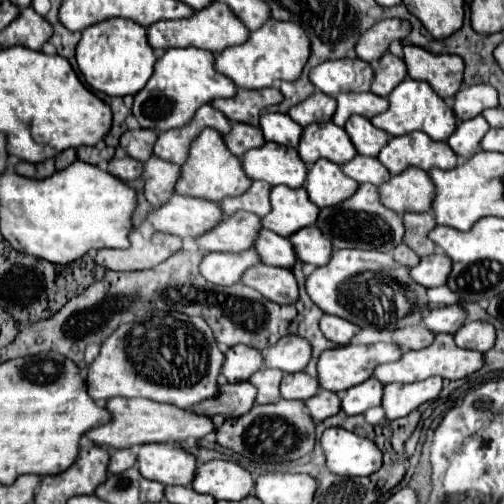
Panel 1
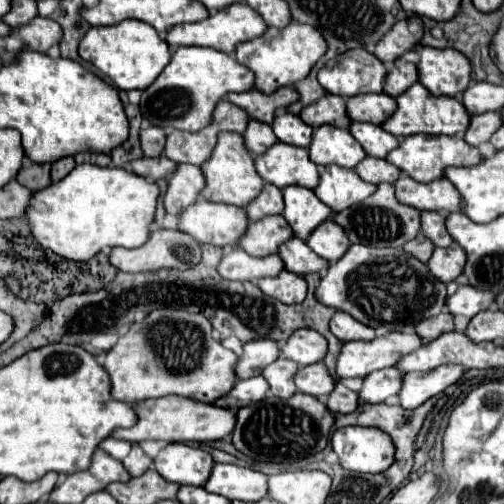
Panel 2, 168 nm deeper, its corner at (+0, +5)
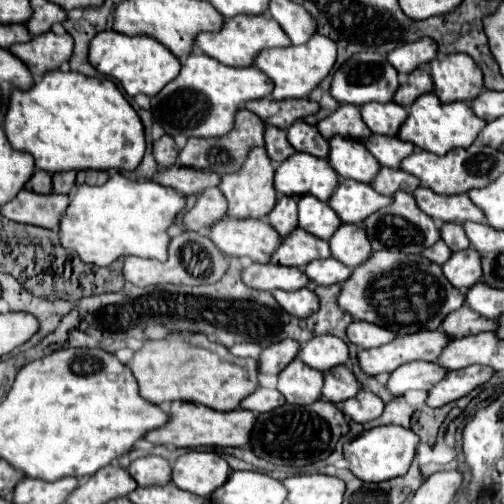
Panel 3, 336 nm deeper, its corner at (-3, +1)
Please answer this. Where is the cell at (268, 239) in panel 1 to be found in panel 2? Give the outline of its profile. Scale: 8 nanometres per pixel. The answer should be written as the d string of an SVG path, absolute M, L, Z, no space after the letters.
M297 237L291 239L289 243L283 243L279 255L285 261L285 267L291 273L297 273L297 275L325 273L327 267L329 267L329 261L325 261L317 253L309 251L309 247L301 239L297 239Z

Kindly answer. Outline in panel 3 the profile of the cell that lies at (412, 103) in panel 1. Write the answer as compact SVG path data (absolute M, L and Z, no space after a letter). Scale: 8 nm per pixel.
M424 93L410 105L408 117L402 123L398 137L414 143L416 147L420 147L424 151L430 151L436 155L446 155L450 149L470 147L476 141L476 135L480 133L480 129L484 125L486 125L484 119L476 117L466 101L440 103L440 99L434 93Z

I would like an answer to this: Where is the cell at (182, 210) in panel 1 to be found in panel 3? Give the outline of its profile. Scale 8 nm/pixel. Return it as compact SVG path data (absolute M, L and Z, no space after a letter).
M224 217L208 227L208 237L220 251L230 257L248 257L254 263L268 263L272 251L280 245L280 235L264 219L232 219Z

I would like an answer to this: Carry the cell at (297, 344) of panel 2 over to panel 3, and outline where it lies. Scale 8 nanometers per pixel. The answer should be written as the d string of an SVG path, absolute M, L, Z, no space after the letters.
M332 335L312 337L298 351L298 359L312 369L328 371L328 367L336 367L348 361L348 347L342 339Z

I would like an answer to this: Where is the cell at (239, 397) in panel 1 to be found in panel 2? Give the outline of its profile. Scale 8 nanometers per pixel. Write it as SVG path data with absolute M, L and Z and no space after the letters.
M261 375L253 377L253 379L237 381L235 387L231 389L231 393L217 399L217 405L237 411L241 407L247 407L247 405L253 405L253 403L261 401L267 395L267 391L269 391L269 383Z

